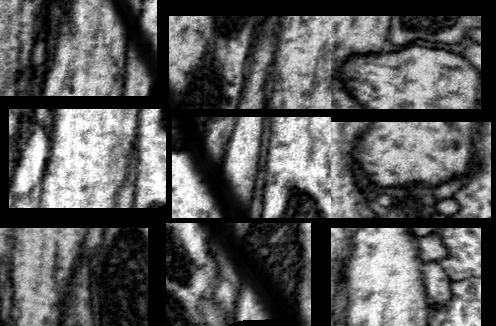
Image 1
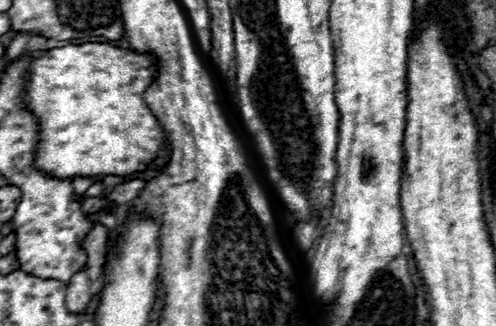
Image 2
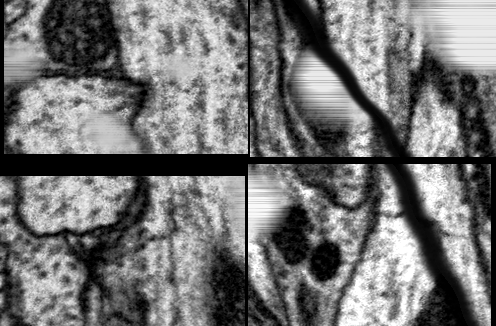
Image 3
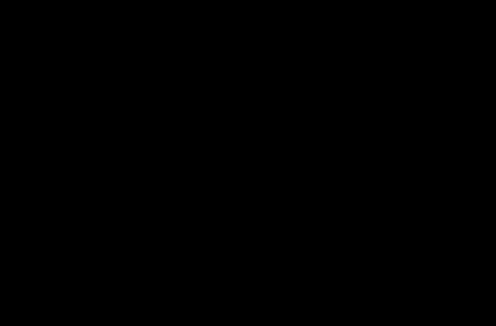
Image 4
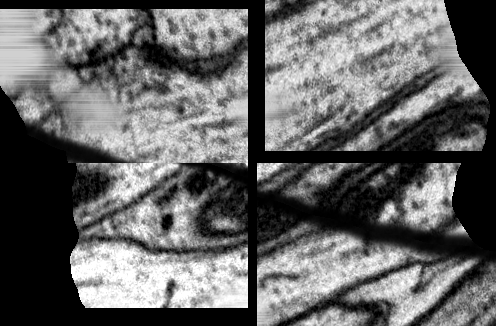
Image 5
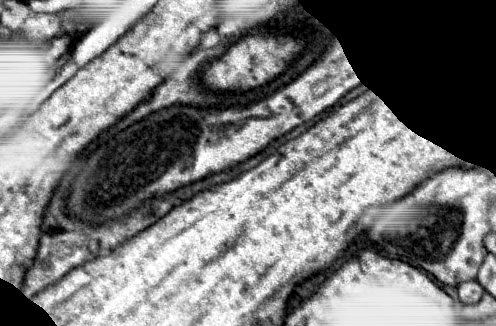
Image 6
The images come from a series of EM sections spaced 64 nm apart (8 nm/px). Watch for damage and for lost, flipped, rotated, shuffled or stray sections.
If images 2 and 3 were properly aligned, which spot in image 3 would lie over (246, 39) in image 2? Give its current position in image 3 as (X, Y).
(290, 35)

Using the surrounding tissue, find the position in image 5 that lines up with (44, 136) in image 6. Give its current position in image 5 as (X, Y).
(236, 290)

